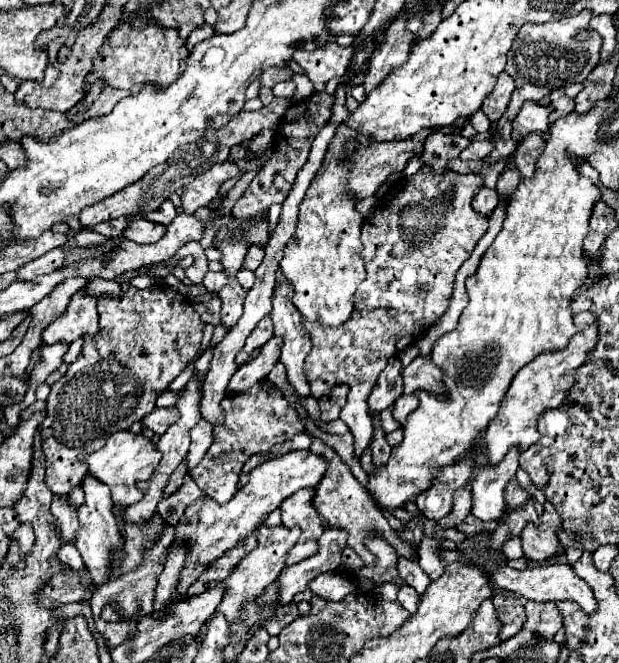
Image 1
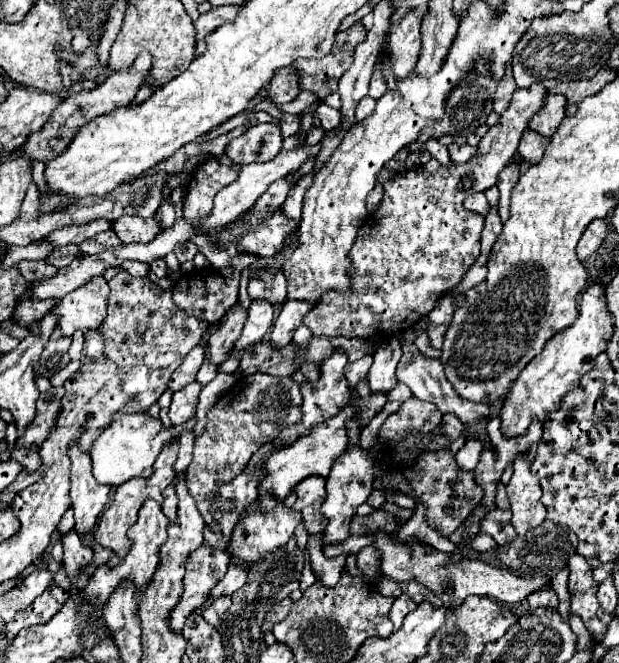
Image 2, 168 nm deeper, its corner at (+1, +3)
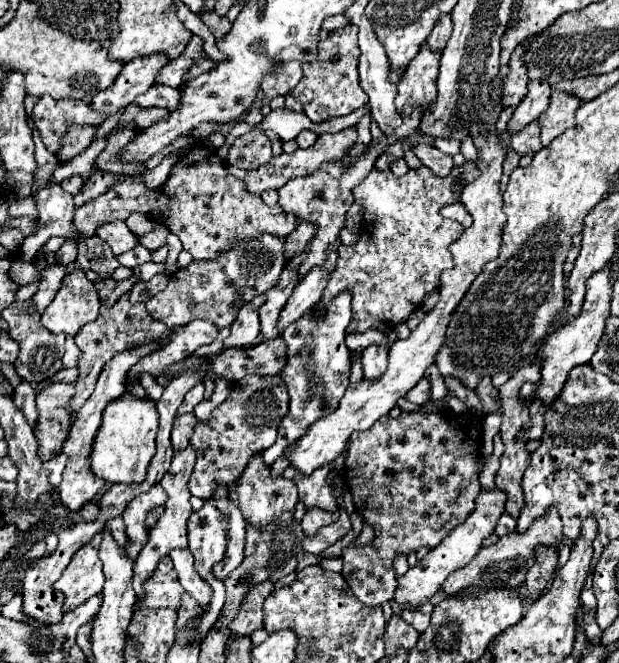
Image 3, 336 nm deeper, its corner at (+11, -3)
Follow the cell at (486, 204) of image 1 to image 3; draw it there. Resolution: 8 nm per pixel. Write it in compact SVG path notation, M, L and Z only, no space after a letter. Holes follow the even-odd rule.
M454 203L454 205L444 207L444 209L442 209L442 215L448 217L448 219L458 221L462 227L470 227L470 225L472 225L472 217L470 217L470 213L464 209L462 203Z

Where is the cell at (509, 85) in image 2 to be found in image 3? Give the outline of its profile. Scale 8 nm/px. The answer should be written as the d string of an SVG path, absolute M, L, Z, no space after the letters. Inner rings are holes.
M520 45L512 57L510 57L510 73L508 77L504 79L504 85L502 85L502 103L504 107L516 107L528 93L528 71L524 69L524 49L526 45Z

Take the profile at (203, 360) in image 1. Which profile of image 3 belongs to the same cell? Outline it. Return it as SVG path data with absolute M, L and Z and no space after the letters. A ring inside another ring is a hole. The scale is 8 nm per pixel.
M124 393L108 403L104 409L102 427L92 447L92 473L108 483L142 483L146 479L148 465L156 453L158 413L152 399L144 399L132 393Z

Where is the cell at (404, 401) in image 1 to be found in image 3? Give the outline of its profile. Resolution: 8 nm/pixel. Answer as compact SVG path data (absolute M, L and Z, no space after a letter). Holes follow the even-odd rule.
M482 377L478 389L476 389L476 395L482 403L482 411L468 411L464 415L454 415L454 413L446 413L446 411L414 411L414 413L402 413L400 417L392 419L392 417L380 417L380 421L376 421L372 425L372 429L364 431L364 433L352 433L350 437L350 449L348 449L348 455L346 455L346 467L344 467L344 481L346 485L350 487L350 495L352 495L352 501L354 501L354 507L356 511L360 513L360 517L364 519L366 525L372 525L374 529L374 539L372 543L366 543L362 547L356 547L356 545L350 545L344 555L342 555L342 561L344 561L344 567L342 567L342 577L348 581L350 589L354 591L354 595L364 603L364 605L382 605L386 601L392 599L394 595L394 589L396 589L396 575L394 575L394 567L392 567L392 561L396 555L410 555L410 553L416 553L420 547L428 547L428 549L434 549L456 525L460 525L460 521L466 521L468 513L472 513L474 509L474 499L476 495L480 493L480 481L478 481L478 475L480 475L480 465L476 465L476 457L480 457L482 453L482 419L494 411L500 409L500 397L498 397L498 389L492 385L492 379L490 377Z

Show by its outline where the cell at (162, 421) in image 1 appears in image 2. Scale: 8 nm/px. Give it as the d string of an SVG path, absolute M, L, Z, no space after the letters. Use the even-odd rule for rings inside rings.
M190 383L184 389L176 391L172 397L172 405L168 409L168 417L172 421L172 425L182 425L188 419L194 417L196 405L198 405L198 393L200 393L202 385L200 383Z

